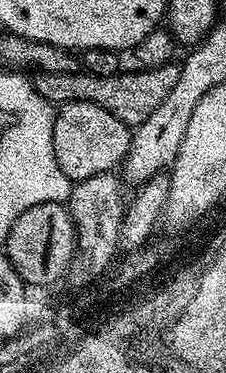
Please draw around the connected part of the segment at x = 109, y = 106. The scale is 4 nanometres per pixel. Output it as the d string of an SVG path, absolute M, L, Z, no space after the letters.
M170 63L157 66L151 70L141 70L138 73L113 74L97 77L89 73L37 73L32 78L35 91L50 103L64 103L67 101L86 101L103 107L103 111L111 111L115 119L123 124L136 127L167 99L171 87L179 80L180 64Z

